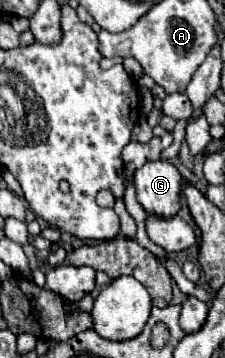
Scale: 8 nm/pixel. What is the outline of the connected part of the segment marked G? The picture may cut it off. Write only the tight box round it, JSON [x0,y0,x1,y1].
[135,161,181,217]

